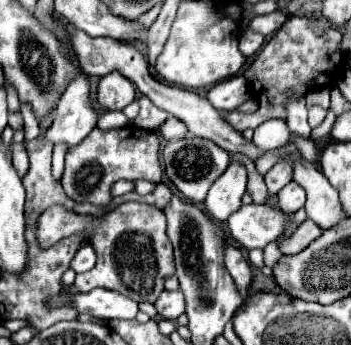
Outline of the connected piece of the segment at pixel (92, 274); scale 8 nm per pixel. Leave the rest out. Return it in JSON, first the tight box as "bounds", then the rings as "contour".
{"bounds":[37,201,175,303],"contour":[[[129,201],[113,211],[107,211],[101,217],[79,215],[65,209],[63,205],[51,205],[41,213],[37,221],[37,243],[41,245],[41,249],[51,247],[55,245],[55,241],[75,233],[85,233],[85,241],[97,253],[95,267],[87,273],[77,275],[73,283],[79,293],[89,293],[95,287],[103,287],[119,291],[137,303],[155,303],[159,293],[163,291],[165,279],[175,273],[173,247],[169,245],[169,237],[165,233],[165,215],[153,205]]]}

